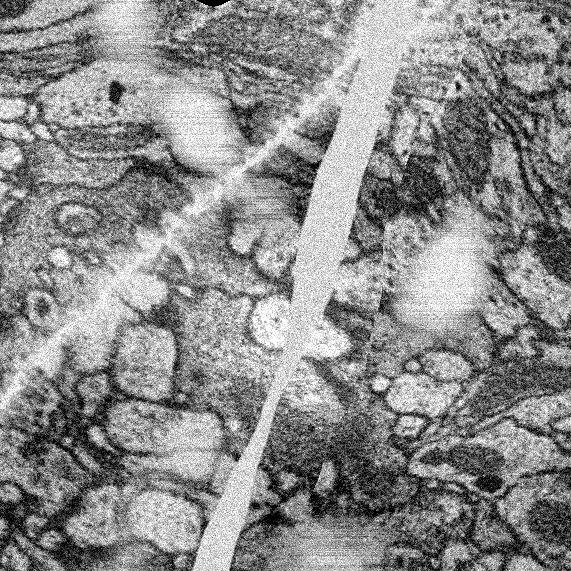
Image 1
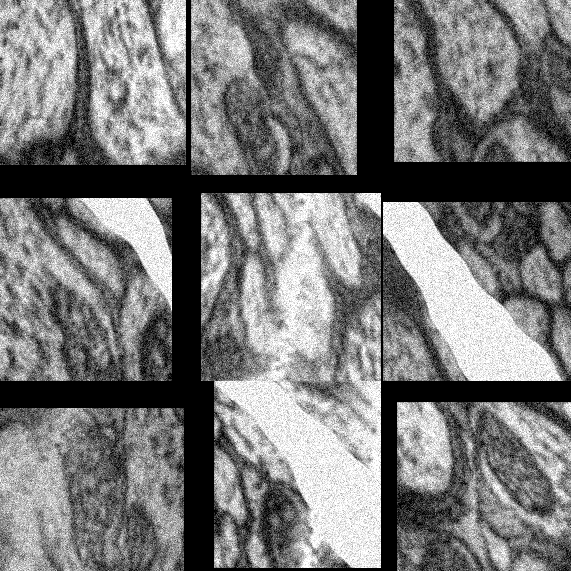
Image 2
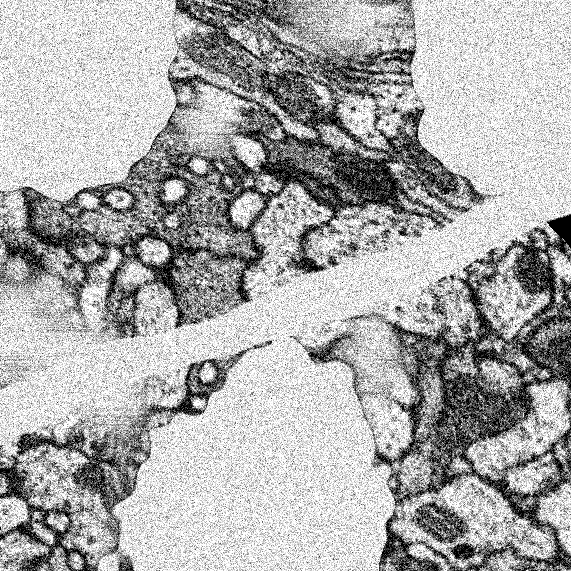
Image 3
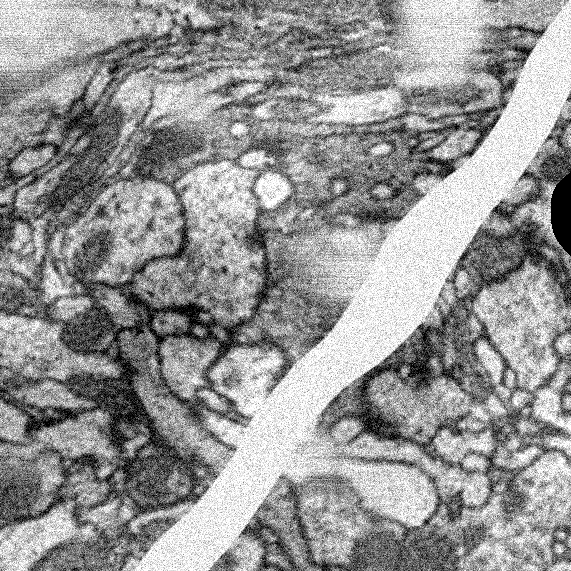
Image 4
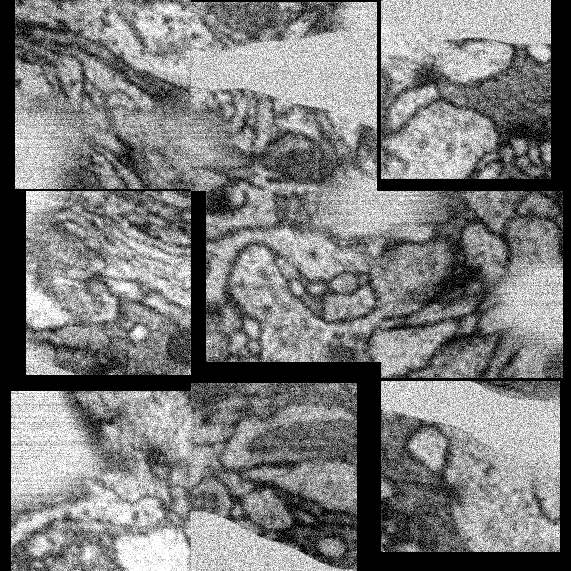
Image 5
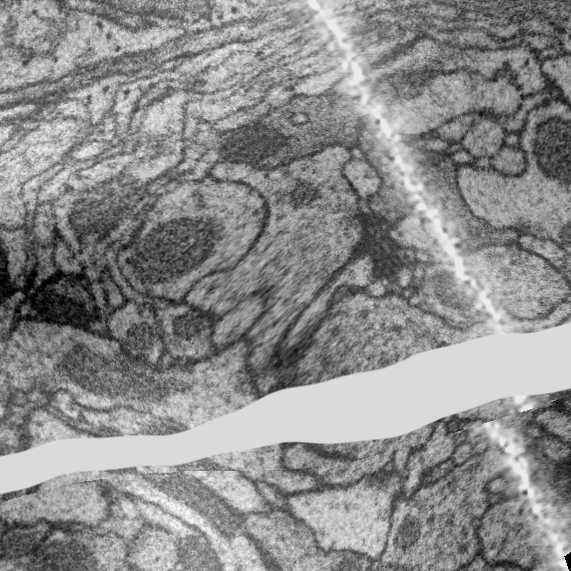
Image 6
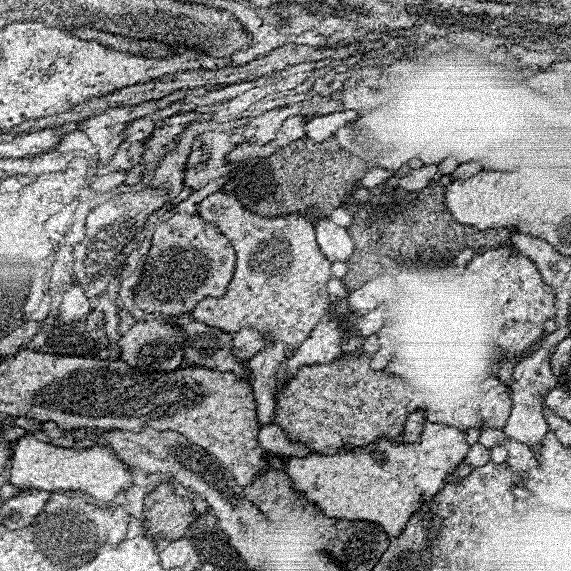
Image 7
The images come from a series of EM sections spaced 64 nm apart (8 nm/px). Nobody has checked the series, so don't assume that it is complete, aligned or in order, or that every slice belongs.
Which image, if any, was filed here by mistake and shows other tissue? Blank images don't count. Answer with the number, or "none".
2

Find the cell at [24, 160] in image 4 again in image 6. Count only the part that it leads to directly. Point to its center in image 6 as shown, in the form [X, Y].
[85, 151]

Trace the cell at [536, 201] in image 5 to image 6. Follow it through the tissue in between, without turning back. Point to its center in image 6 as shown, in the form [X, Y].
[236, 323]

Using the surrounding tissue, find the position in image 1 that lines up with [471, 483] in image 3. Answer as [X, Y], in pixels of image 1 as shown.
[508, 427]

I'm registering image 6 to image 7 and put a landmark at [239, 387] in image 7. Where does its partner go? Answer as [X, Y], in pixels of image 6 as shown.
[230, 372]

